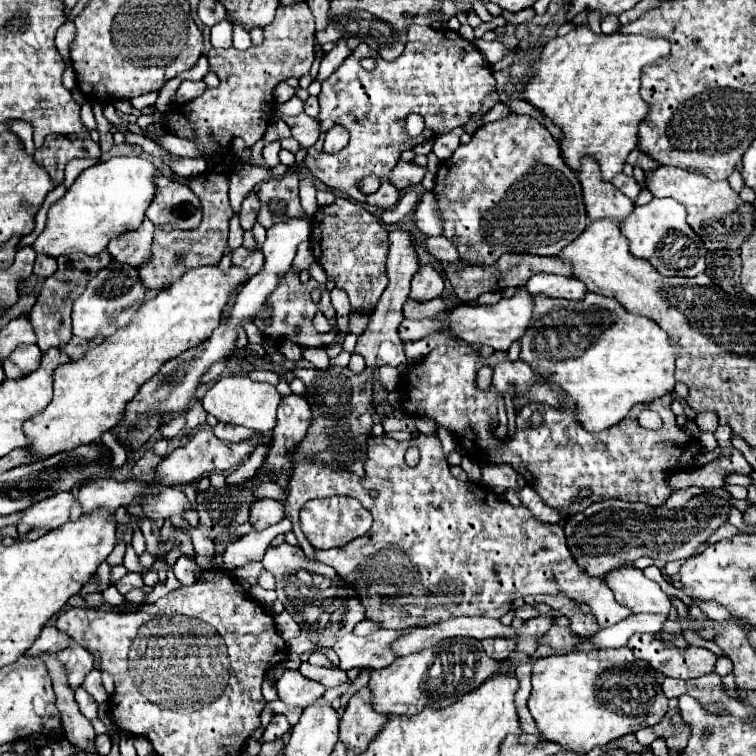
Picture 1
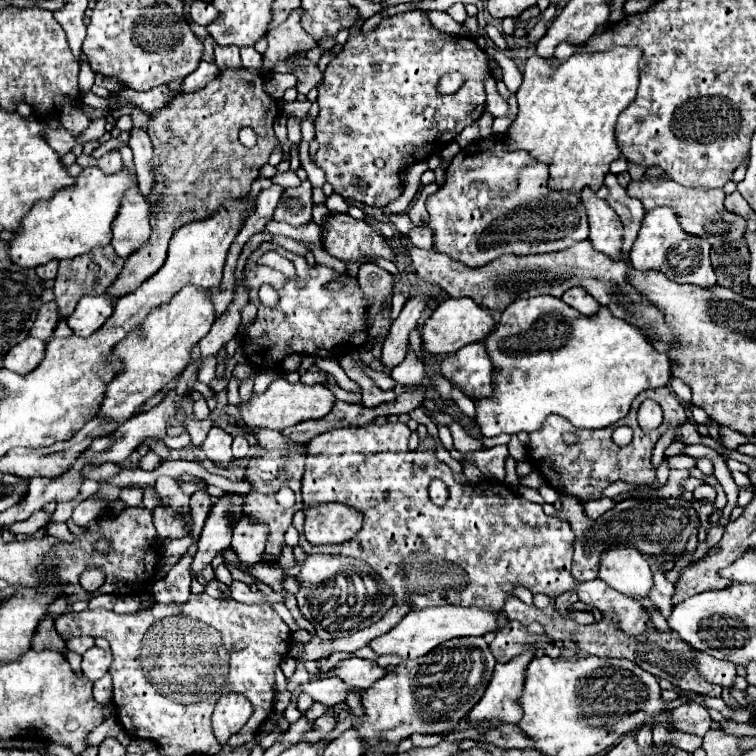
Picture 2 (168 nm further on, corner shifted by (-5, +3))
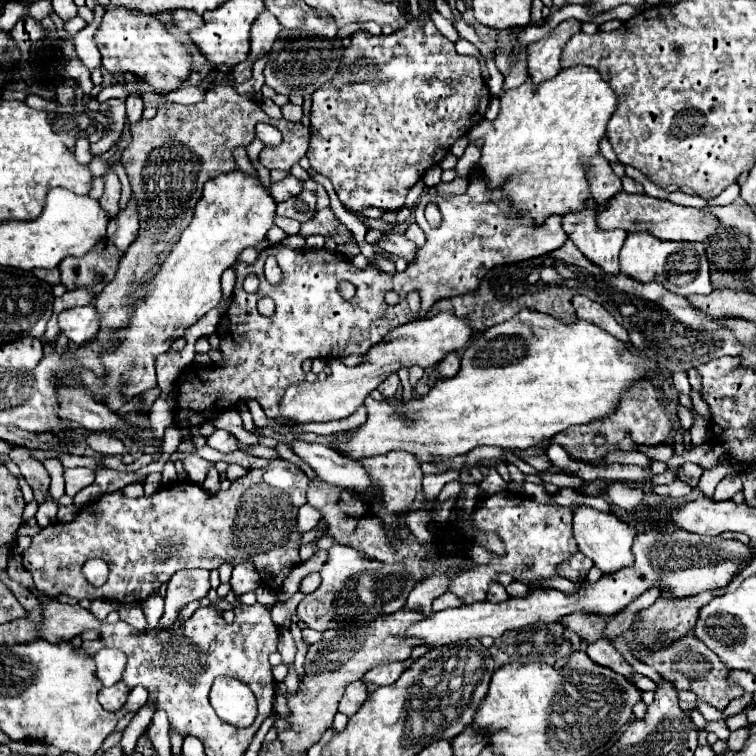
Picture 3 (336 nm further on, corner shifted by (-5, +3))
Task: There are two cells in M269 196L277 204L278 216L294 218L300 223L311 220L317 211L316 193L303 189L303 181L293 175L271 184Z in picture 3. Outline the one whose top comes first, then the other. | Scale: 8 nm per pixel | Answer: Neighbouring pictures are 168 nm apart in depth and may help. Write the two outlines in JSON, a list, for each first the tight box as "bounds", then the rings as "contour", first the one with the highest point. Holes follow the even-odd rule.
[{"bounds":[269,175,303,204],"contour":[[[288,175],[286,178],[270,185],[269,196],[272,197],[273,202],[281,204],[300,194],[302,189],[303,181],[295,178],[293,175]]]},{"bounds":[276,189,317,223],"contour":[[[302,189],[302,192],[297,196],[277,204],[276,214],[286,218],[294,218],[294,220],[304,223],[314,217],[313,213],[317,211],[316,204],[316,193]]]}]

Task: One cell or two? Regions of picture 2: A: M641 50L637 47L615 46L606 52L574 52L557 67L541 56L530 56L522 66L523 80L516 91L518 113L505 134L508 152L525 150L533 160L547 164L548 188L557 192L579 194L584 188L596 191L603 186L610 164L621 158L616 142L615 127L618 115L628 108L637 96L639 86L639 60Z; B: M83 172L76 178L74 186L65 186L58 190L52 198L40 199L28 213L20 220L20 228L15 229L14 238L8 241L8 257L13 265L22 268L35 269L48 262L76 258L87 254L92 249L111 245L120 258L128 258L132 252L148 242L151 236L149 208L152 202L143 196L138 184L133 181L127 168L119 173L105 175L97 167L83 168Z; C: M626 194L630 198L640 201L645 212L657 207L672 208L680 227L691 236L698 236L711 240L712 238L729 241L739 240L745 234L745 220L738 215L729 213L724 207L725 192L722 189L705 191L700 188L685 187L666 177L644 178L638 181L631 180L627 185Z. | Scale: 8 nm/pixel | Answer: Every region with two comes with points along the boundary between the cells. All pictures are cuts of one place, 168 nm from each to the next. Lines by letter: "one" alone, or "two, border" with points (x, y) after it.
A: one
B: two, border (137, 186), (130, 187), (121, 198), (115, 217), (111, 221), (111, 244)
C: one

